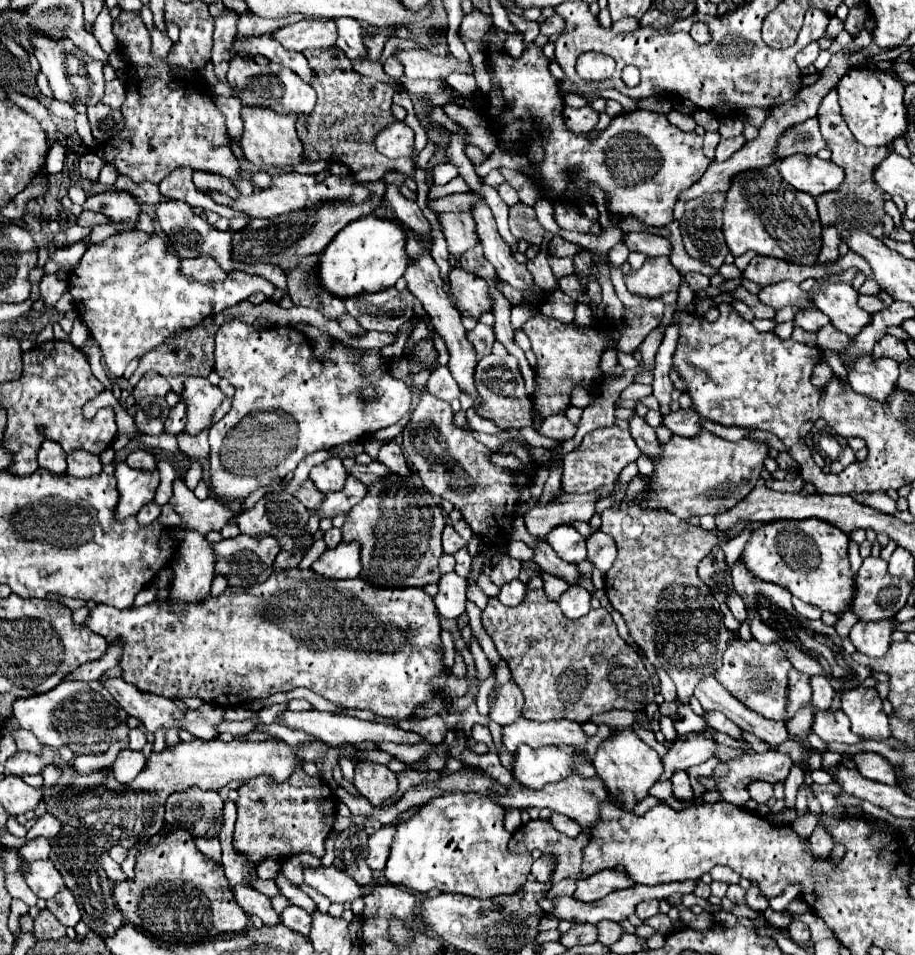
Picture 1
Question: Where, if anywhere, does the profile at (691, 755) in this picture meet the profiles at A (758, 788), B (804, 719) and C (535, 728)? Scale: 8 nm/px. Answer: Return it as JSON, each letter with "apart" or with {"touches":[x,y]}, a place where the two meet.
{"A":"apart","B":"apart","C":"apart"}

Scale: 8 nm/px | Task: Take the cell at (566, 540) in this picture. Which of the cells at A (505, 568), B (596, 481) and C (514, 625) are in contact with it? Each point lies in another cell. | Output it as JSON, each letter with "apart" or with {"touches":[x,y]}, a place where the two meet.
{"A":"apart","B":"apart","C":"apart"}

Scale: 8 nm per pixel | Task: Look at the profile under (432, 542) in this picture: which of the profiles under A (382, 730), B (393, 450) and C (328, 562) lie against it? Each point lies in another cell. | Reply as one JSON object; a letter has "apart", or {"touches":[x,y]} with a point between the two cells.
{"A":"apart","B":{"touches":[402,475]},"C":{"touches":[359,553]}}

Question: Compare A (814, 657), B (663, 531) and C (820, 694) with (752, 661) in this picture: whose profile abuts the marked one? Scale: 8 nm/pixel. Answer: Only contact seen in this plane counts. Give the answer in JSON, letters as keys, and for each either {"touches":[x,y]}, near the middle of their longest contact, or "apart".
{"A":{"touches":[777,647]},"B":{"touches":[722,656]},"C":"apart"}

